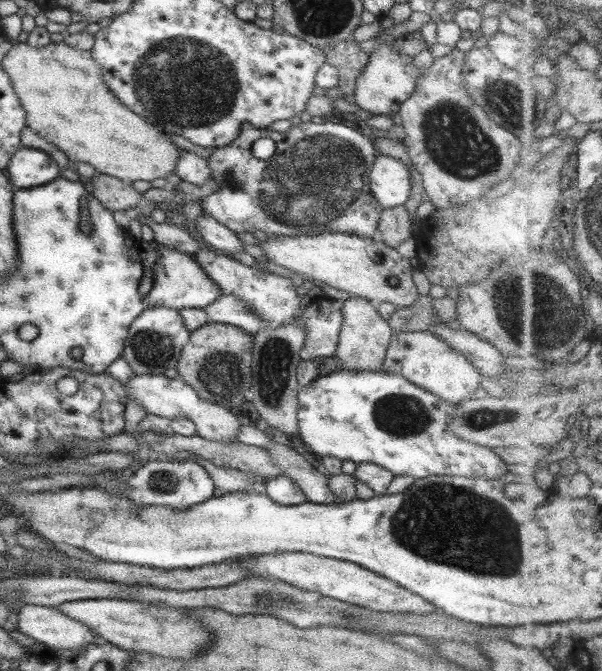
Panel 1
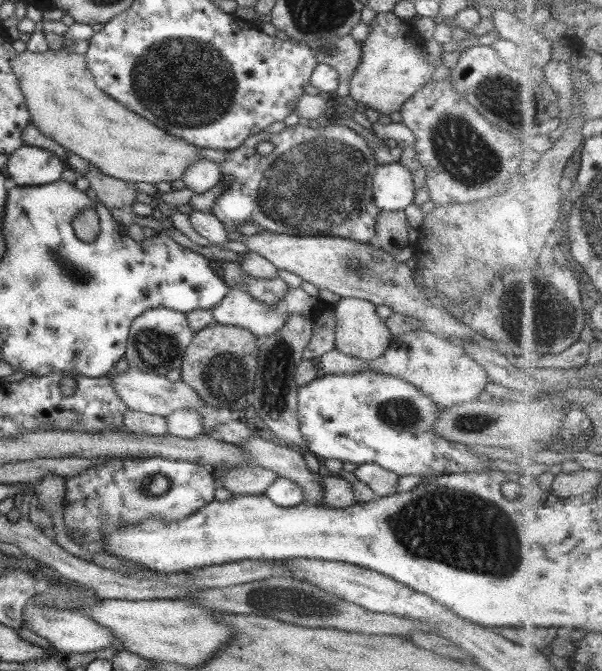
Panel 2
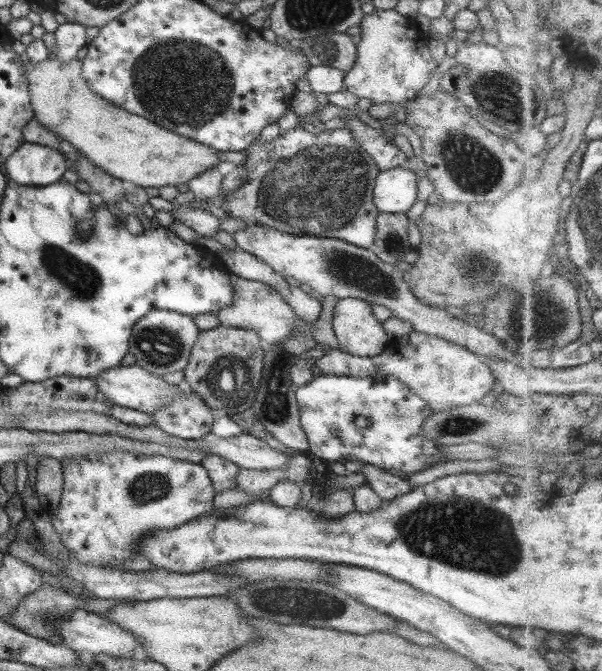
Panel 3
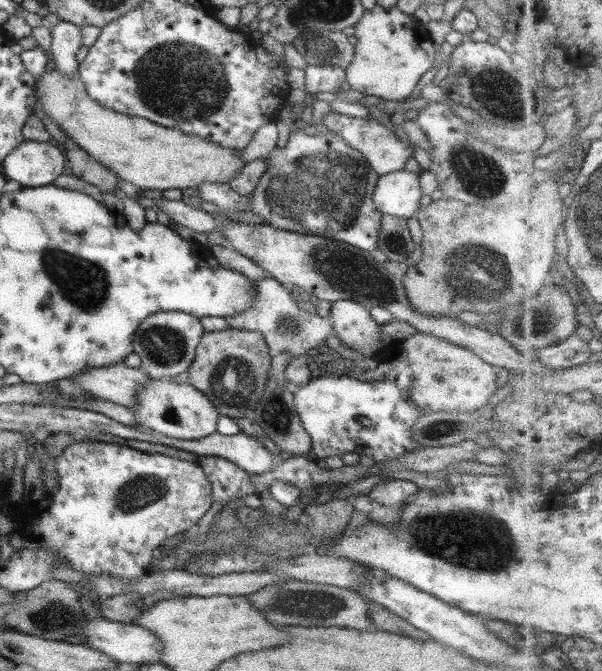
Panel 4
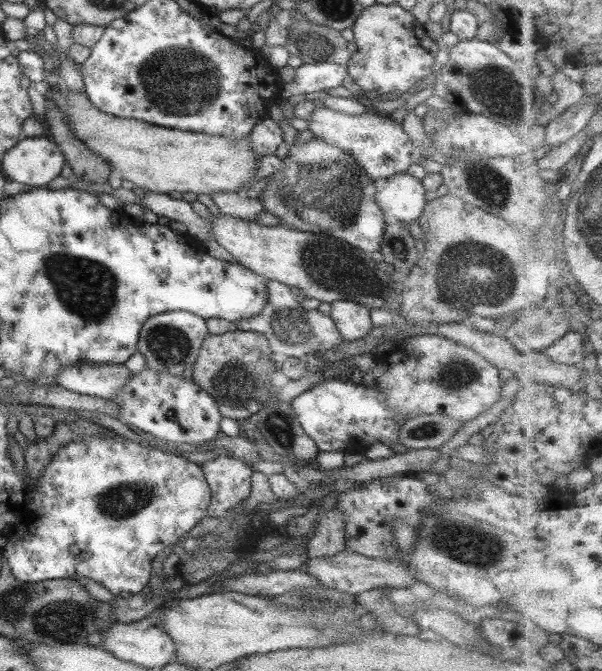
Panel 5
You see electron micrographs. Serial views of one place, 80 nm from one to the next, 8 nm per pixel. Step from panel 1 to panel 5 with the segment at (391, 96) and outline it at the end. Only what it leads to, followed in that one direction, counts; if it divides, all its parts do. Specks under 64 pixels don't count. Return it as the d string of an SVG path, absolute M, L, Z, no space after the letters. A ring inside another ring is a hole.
M396 2L387 6L375 3L363 8L350 29L354 44L346 73L361 90L399 96L407 94L417 80L434 73L432 66L438 46L426 37L424 25Z

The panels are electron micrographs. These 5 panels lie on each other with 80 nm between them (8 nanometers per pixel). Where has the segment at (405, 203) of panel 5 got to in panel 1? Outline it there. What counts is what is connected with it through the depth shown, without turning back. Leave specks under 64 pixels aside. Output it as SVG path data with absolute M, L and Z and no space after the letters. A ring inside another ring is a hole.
M376 153L369 171L369 190L382 209L403 205L409 184L408 168L399 159Z

